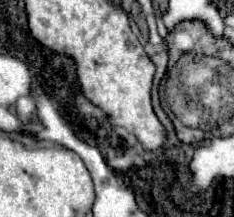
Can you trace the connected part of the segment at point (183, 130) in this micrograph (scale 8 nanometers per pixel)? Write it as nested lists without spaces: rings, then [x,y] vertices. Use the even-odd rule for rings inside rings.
[[[176,123],[176,133],[178,133],[178,139],[184,143],[198,143],[198,141],[208,137],[202,133],[202,129],[190,129],[190,127],[184,127],[180,123]],[[196,131],[198,131],[198,137],[196,137]]]

